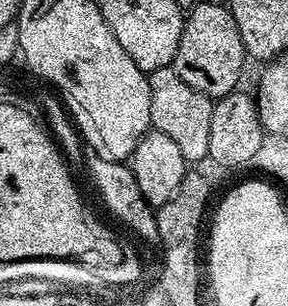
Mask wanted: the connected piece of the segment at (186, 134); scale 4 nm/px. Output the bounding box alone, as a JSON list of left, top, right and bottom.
[148,65,214,165]

